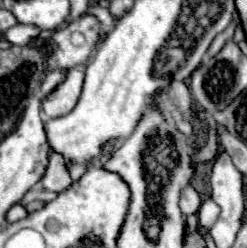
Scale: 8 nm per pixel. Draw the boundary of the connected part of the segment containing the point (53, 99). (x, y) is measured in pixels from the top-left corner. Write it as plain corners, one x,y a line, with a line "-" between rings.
80,67
70,69
66,75
66,81
62,85
58,85
56,91
48,99
44,99
44,105
42,105
44,115
50,119
68,115
80,99
82,81
84,81
84,71

